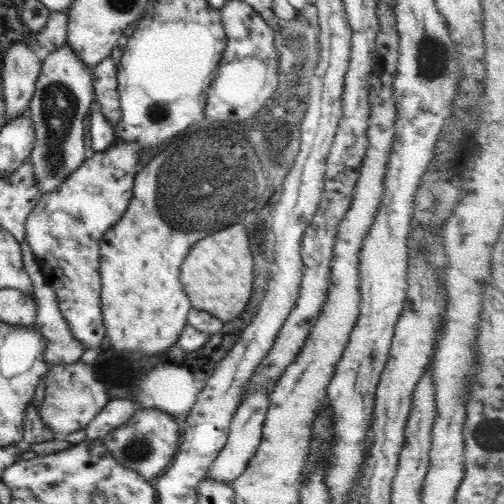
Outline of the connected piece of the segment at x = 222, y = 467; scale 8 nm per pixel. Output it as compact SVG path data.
M267 386L263 390L253 390L241 400L230 426L227 443L219 453L217 460L208 469L206 477L231 483L246 470L251 462L250 459L253 459L256 455L260 440L262 440L263 425L269 410L268 396L272 393L272 390L271 386Z

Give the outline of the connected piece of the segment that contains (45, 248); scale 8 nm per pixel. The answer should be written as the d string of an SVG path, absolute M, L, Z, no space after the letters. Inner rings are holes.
M118 138L108 150L96 152L93 157L84 159L84 163L72 171L64 183L58 185L58 188L44 193L38 205L34 206L26 221L26 240L38 259L42 271L44 271L46 281L50 286L54 287L56 297L60 302L60 311L64 315L64 319L68 321L72 333L76 339L84 343L86 350L101 346L106 340L105 324L101 311L101 280L100 280L100 254L99 244L106 231L110 230L116 224L117 220L122 218L126 207L128 207L132 196L134 186L134 177L140 162L142 150L138 147L138 143L128 142ZM102 158L110 160L110 164L102 164ZM68 212L76 218L76 222L70 222L72 226L68 226L68 222L62 222L60 218L56 220L58 214Z

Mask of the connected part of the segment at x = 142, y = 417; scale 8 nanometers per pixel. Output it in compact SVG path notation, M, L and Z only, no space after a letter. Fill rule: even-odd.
M144 408L144 410L136 410L126 424L122 424L110 432L101 441L116 462L125 468L132 468L146 480L154 482L157 474L168 466L178 451L180 428L172 416L164 414L160 410L154 410L154 408Z

